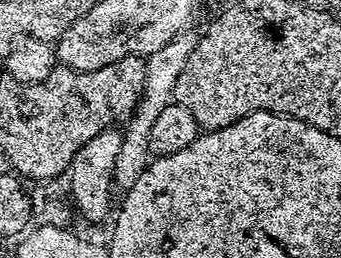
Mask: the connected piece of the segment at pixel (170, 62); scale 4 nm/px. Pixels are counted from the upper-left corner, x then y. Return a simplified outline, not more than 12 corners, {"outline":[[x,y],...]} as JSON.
{"outline":[[178,34],[145,58],[145,83],[118,147],[116,183],[130,189],[150,162],[153,122],[199,44]]}

